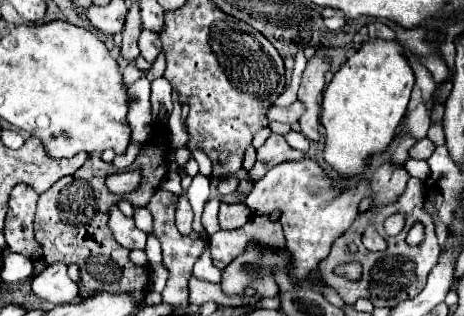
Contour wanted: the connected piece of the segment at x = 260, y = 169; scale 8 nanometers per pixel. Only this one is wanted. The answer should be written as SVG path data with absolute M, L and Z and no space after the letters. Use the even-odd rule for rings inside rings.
M270 134L266 144L256 150L256 164L250 170L250 178L252 178L252 182L258 182L272 166L282 164L282 162L302 160L302 158L304 158L304 154L290 148L290 144L284 140L284 136Z

